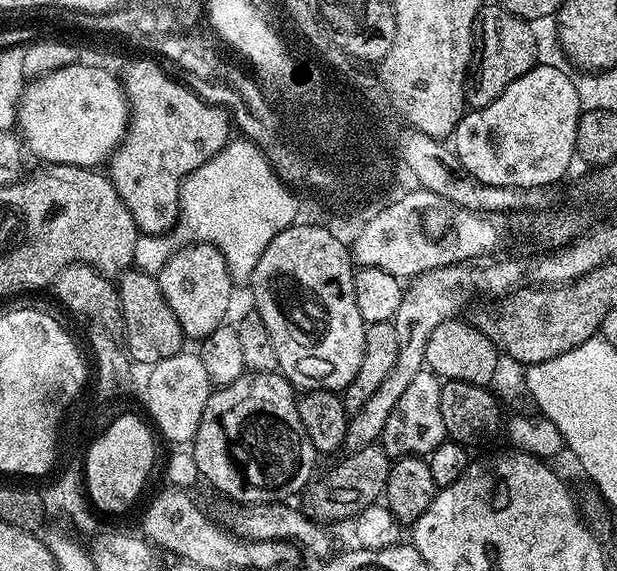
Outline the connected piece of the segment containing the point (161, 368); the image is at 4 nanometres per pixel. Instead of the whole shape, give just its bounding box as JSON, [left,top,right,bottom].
[146,351,212,445]

